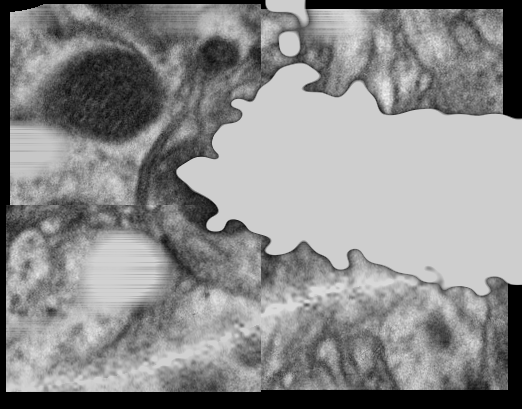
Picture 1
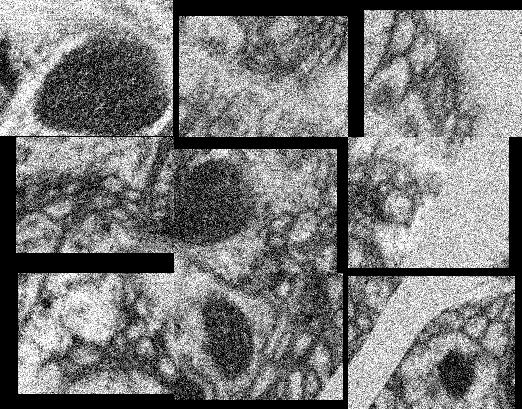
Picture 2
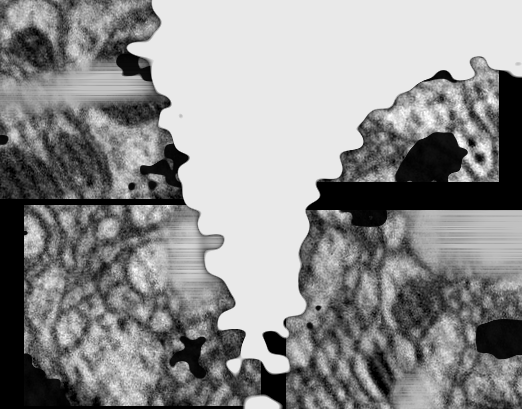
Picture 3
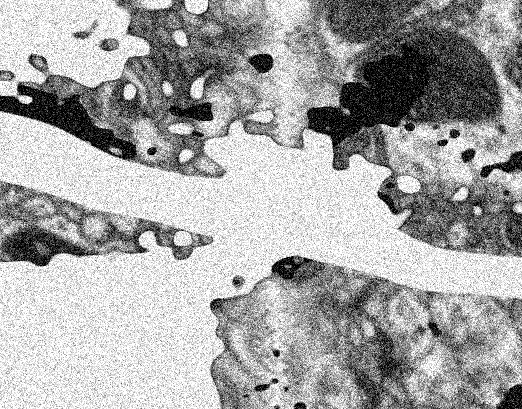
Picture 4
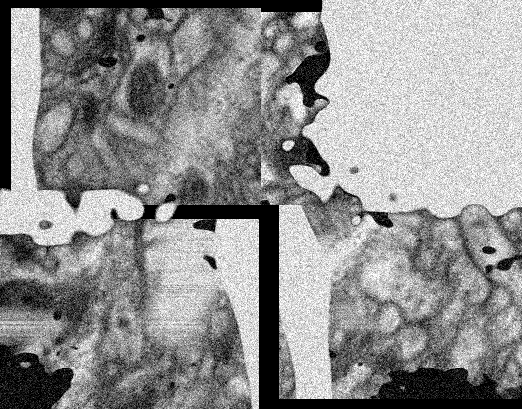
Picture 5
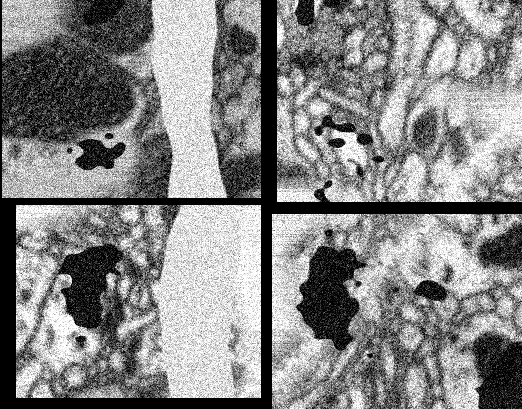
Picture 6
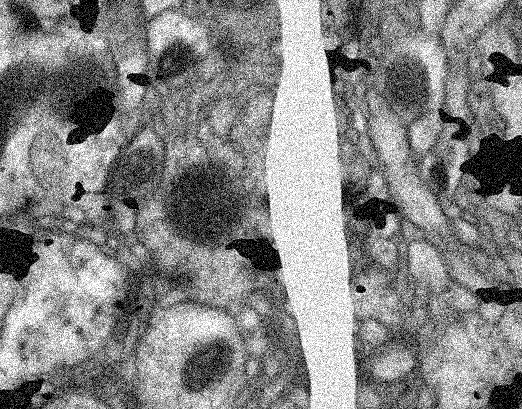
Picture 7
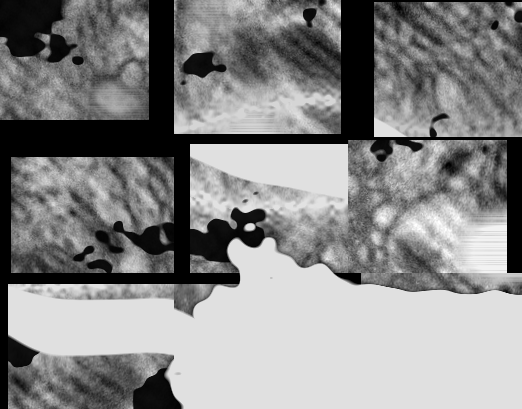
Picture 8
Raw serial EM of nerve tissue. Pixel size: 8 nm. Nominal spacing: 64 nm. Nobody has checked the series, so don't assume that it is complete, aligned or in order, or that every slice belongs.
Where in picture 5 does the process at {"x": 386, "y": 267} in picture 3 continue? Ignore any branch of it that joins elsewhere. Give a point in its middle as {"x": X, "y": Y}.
{"x": 147, "y": 88}

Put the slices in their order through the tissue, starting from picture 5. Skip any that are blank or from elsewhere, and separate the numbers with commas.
5, 8, 7, 3, 1, 2, 6, 4

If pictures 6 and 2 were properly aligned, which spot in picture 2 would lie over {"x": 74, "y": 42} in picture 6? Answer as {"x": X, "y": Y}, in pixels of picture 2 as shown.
{"x": 129, "y": 35}

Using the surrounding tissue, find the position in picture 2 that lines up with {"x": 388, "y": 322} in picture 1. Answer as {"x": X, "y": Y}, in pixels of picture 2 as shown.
{"x": 407, "y": 362}

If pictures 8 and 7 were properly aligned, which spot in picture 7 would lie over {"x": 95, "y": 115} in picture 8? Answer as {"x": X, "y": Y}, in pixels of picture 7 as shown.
{"x": 417, "y": 378}

